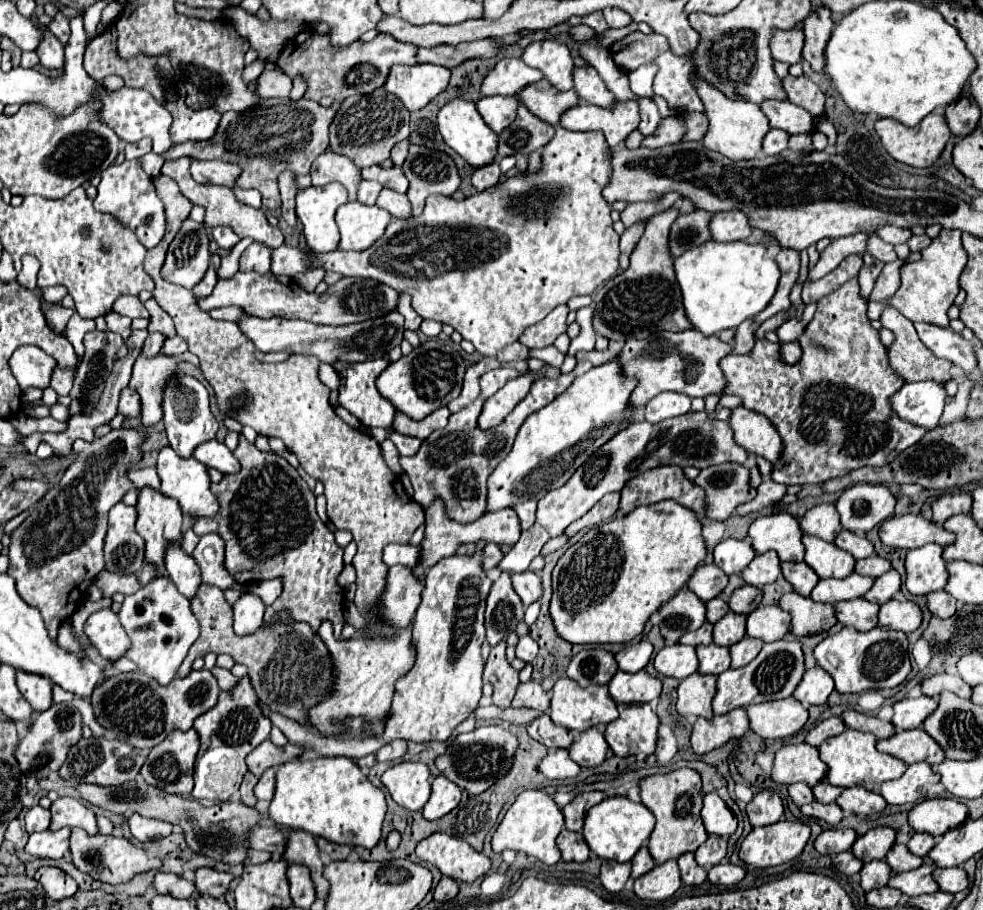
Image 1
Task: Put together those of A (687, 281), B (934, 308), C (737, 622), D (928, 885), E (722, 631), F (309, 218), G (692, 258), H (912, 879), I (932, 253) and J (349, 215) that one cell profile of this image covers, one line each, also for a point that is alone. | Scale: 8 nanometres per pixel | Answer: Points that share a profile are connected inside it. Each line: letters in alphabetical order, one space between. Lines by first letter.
A G
B I
C E
D H
F
J

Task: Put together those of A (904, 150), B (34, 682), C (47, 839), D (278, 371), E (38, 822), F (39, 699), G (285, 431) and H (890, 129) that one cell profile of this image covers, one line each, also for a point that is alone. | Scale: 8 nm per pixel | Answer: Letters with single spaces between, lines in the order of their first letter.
A H
B F
C
D G
E

